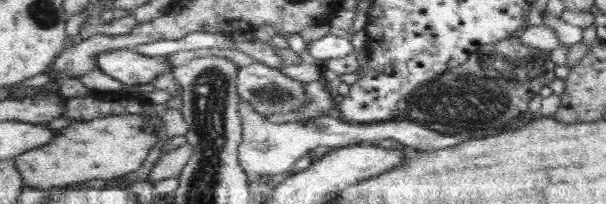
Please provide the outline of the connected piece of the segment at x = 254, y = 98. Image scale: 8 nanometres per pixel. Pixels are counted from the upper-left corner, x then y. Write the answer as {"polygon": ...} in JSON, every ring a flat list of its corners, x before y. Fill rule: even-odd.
{"polygon":[[259,62,239,67,237,74,238,98,254,107,262,116,288,114,297,111,306,101,305,84,290,78,283,69,275,69]]}

